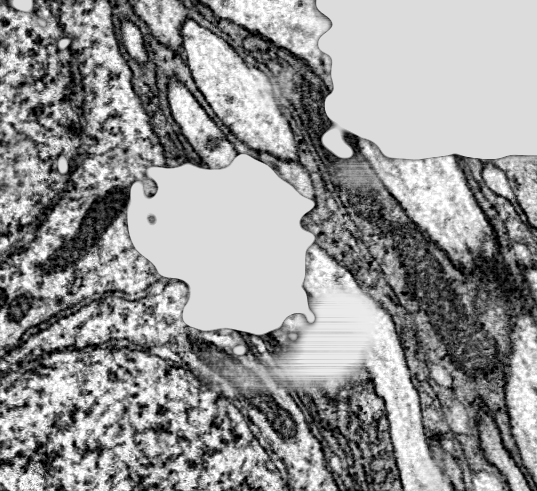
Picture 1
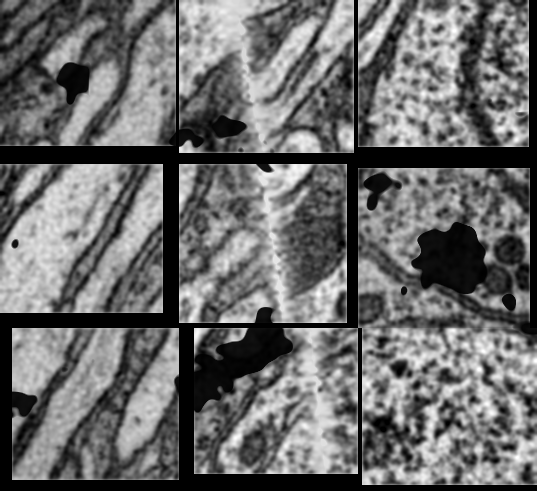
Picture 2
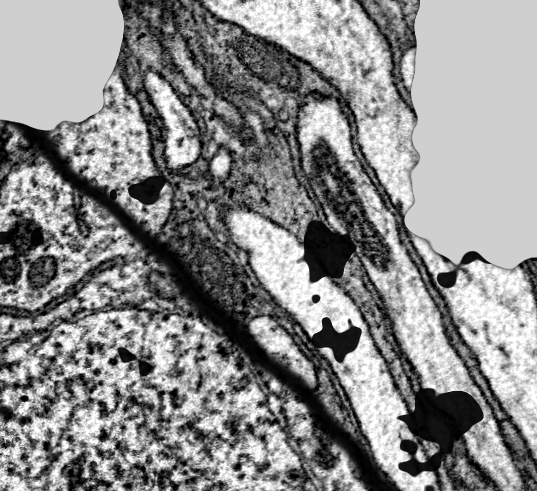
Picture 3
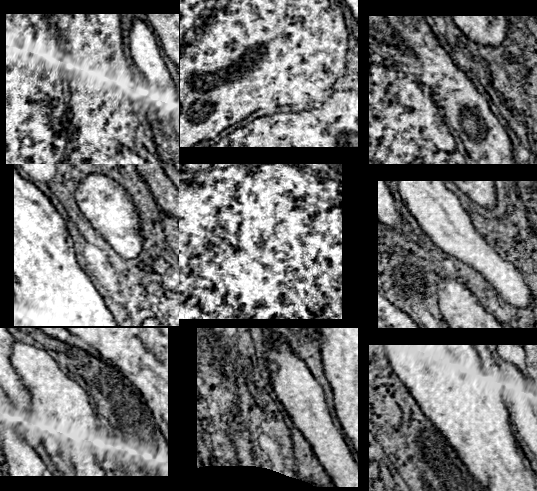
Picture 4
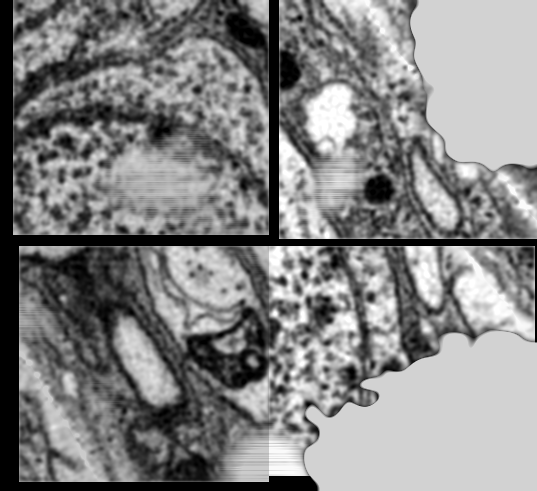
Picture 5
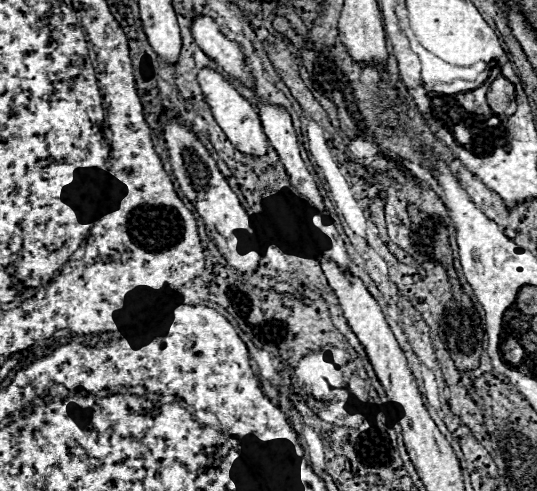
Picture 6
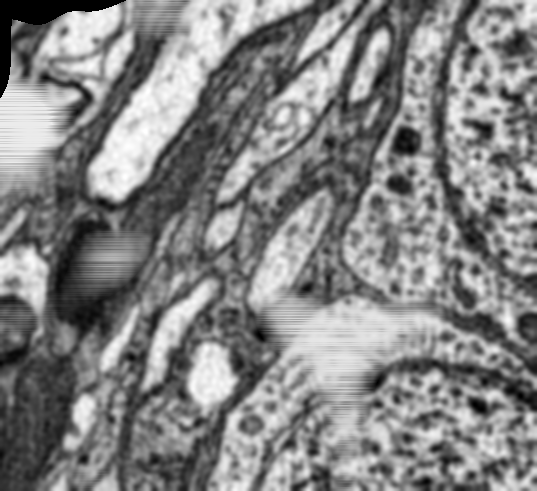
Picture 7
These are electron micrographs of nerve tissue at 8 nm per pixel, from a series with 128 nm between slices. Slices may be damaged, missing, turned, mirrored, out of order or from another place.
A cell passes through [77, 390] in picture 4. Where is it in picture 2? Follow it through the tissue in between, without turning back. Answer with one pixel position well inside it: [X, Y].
[297, 46]

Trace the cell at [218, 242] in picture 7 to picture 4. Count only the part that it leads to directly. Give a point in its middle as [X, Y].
[76, 465]

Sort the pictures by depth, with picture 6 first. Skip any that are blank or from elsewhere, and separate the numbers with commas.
6, 5, 7, 1, 4, 2, 3

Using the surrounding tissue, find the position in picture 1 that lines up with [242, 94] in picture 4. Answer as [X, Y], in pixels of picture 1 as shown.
[70, 277]

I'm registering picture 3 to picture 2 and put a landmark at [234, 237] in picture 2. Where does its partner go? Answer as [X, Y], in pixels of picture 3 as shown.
[277, 246]

